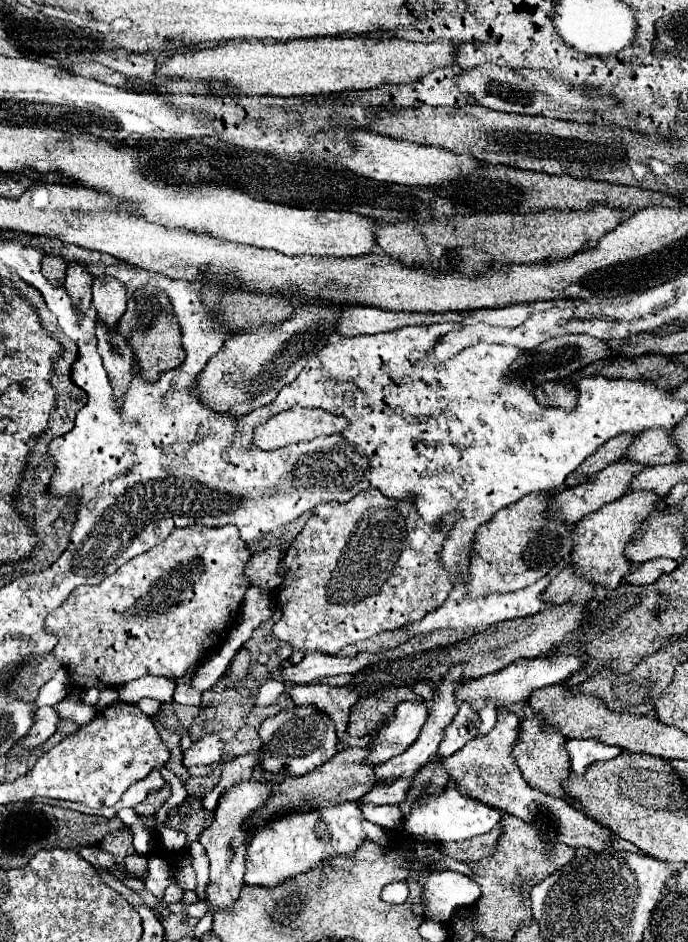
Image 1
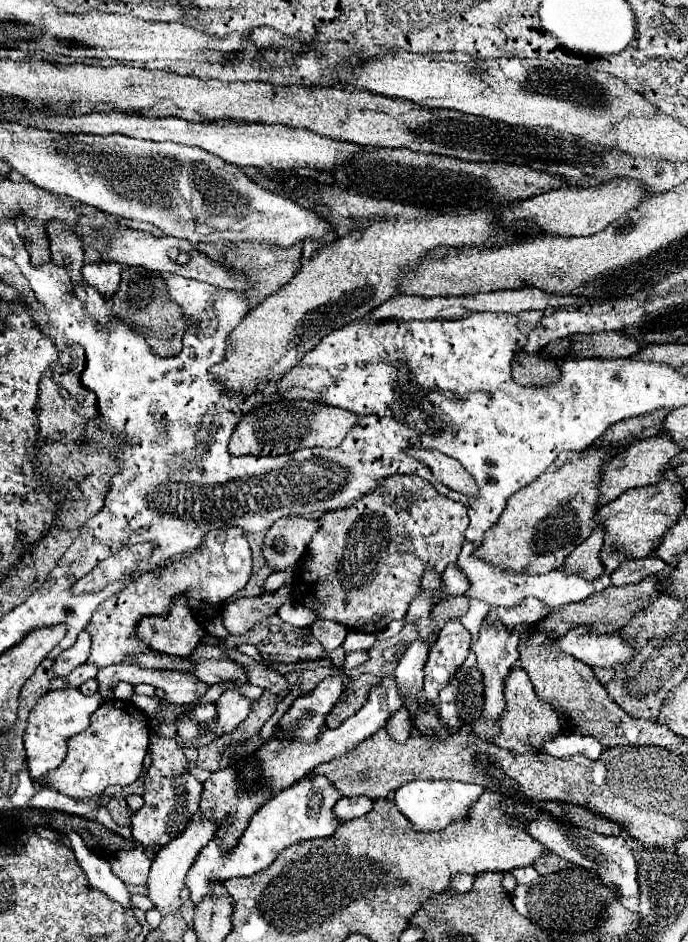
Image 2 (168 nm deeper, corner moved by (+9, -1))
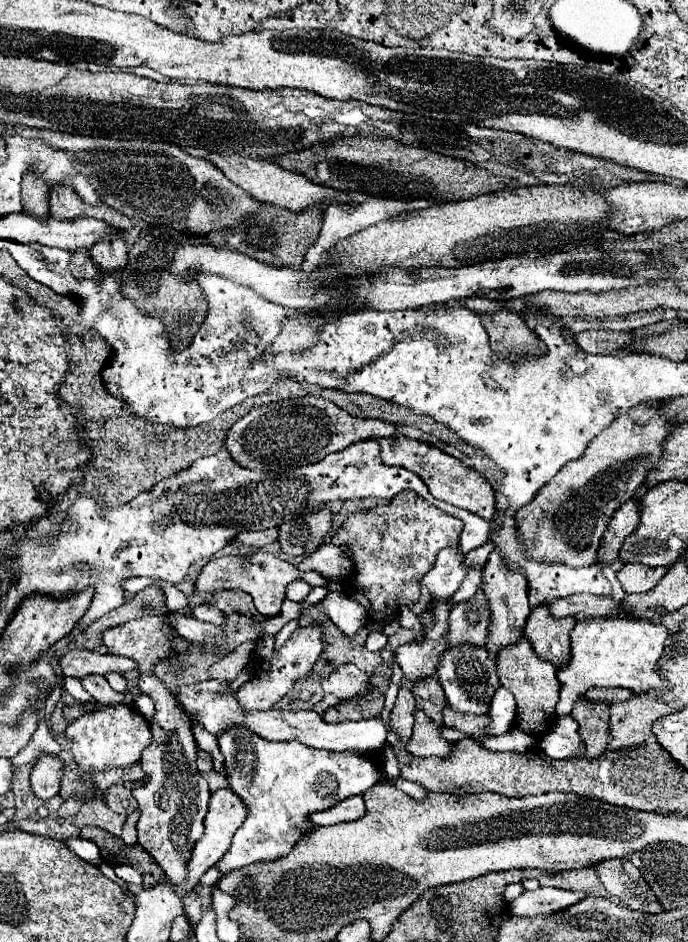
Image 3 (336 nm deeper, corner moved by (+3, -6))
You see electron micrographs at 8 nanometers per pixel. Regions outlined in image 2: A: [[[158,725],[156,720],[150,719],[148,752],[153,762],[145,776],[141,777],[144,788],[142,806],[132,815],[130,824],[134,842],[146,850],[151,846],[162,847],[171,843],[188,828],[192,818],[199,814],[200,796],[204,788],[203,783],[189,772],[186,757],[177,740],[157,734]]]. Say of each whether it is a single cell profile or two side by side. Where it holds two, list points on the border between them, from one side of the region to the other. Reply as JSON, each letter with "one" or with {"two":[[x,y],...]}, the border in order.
{"A":"one"}

